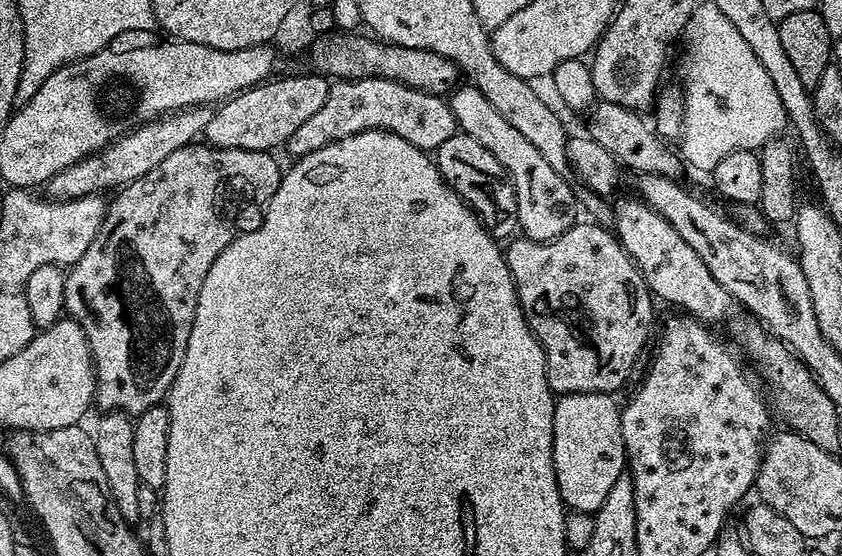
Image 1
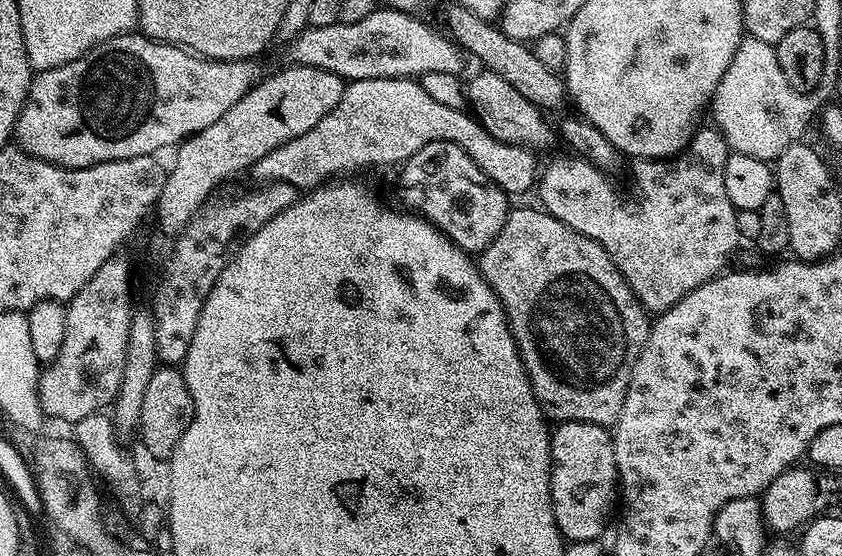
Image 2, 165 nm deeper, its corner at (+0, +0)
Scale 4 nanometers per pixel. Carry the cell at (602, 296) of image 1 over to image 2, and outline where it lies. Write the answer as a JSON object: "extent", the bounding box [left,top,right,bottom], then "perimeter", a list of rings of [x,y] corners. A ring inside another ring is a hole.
{"extent":[478,207,650,426],"perimeter":[[[513,207],[508,213],[498,238],[494,238],[494,242],[490,242],[490,246],[486,246],[486,250],[479,253],[478,267],[484,276],[484,281],[496,291],[496,297],[502,302],[508,325],[512,331],[512,336],[516,339],[516,345],[524,363],[524,369],[530,378],[534,398],[539,402],[545,417],[552,422],[573,420],[574,422],[590,422],[591,424],[603,424],[605,426],[615,425],[616,420],[622,414],[622,402],[626,398],[626,390],[630,386],[632,371],[648,341],[650,316],[641,306],[640,299],[630,290],[630,286],[618,270],[618,266],[614,266],[610,254],[606,254],[606,250],[602,250],[598,241],[586,238],[586,234],[578,234],[578,230],[558,222],[558,218],[549,216],[539,207]]]}

